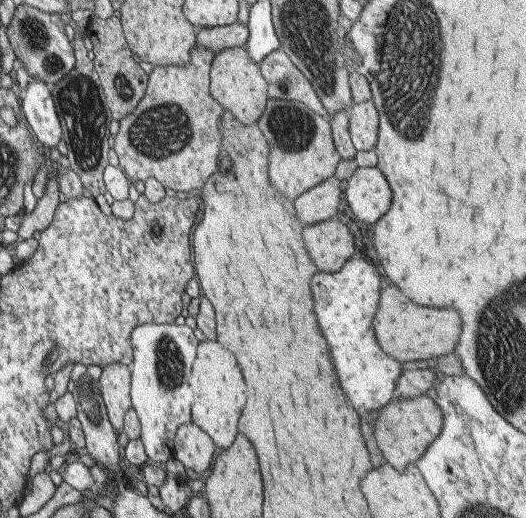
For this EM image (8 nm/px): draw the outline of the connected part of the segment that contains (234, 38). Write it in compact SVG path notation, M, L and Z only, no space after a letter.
M235 22L232 25L225 25L218 29L199 29L196 34L196 45L211 50L213 54L217 54L234 46L243 46L248 36L248 26Z

